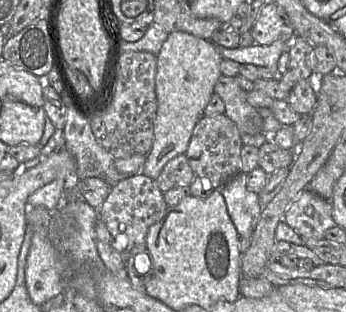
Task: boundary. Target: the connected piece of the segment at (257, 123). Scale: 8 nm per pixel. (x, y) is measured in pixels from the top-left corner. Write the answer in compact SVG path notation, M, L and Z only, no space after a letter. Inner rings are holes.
M221 75L214 86L214 92L225 103L224 114L236 124L241 133L250 135L263 133L263 119L258 110L247 102L247 92L239 86L236 77Z

